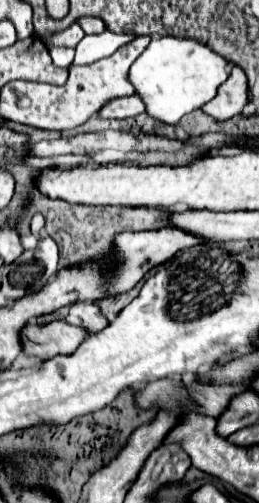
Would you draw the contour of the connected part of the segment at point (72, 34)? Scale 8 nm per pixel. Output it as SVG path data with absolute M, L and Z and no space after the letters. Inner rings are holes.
M74 22L70 28L66 28L64 32L58 32L58 34L52 34L46 42L48 42L48 48L50 46L76 46L80 40L84 38L84 32L82 28Z

